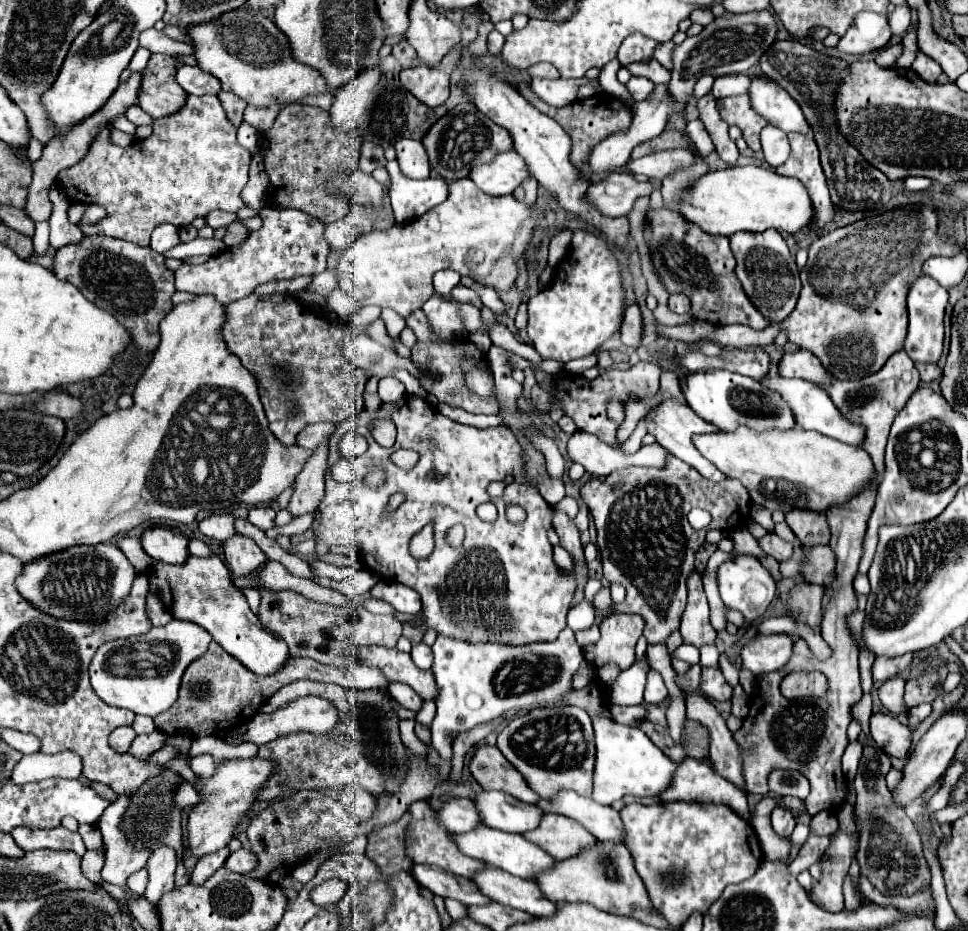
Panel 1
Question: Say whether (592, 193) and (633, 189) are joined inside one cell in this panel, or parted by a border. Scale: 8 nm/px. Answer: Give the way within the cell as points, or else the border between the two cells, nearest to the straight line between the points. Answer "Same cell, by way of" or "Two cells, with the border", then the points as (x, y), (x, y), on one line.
Same cell, by way of (610, 200)

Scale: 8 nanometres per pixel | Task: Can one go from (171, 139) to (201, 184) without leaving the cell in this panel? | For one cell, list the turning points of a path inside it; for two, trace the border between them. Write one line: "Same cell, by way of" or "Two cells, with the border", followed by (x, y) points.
Same cell, by way of (191, 161)

